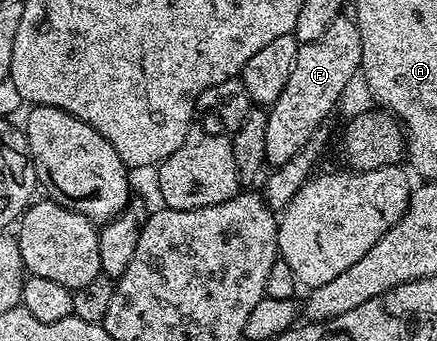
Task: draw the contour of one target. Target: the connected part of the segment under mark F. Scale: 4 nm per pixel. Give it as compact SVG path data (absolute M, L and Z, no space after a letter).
M341 17L335 19L318 37L318 41L300 44L296 60L290 73L290 81L286 81L286 89L282 89L282 97L274 101L272 106L267 108L268 120L266 121L266 163L269 168L275 169L286 161L289 161L308 141L311 135L322 127L323 119L336 107L336 102L344 95L348 82L357 78L360 71L360 58L362 57L362 37L351 18Z

